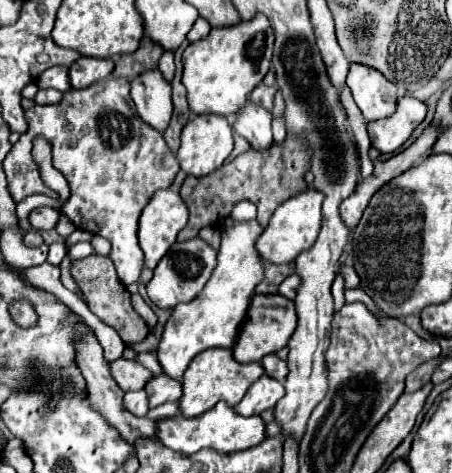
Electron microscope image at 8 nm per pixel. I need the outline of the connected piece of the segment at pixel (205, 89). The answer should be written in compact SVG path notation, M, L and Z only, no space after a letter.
M265 16L229 28L213 28L205 40L193 42L183 52L183 86L187 88L189 110L195 114L217 114L233 118L271 68L275 34Z

